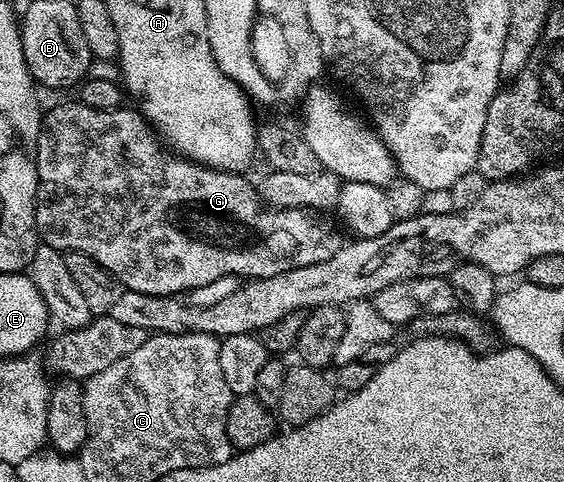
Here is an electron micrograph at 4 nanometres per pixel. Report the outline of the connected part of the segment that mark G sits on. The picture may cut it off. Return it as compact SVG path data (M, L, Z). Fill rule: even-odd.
M70 99L43 112L42 126L36 142L38 150L33 150L32 153L34 166L38 172L38 190L34 200L34 227L38 230L41 244L71 253L88 255L93 261L100 263L100 267L107 269L117 279L119 286L142 292L144 295L164 297L185 294L187 290L203 287L206 283L226 274L234 274L239 279L251 279L277 275L308 264L321 263L331 259L332 255L343 246L344 237L338 234L339 226L333 220L330 222L325 212L312 209L272 209L263 205L257 188L253 184L249 185L242 178L241 172L228 173L225 169L209 169L207 165L183 159L179 154L164 147L156 130L150 126L149 121L138 112L137 108L126 108L96 111L92 107L84 107L77 99Z

